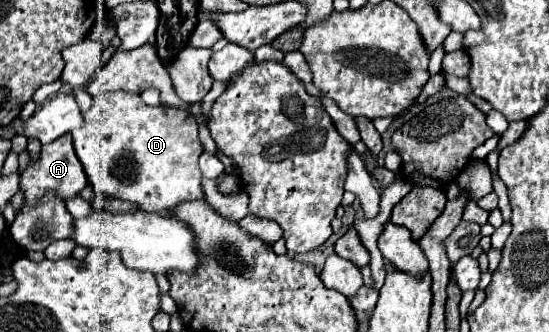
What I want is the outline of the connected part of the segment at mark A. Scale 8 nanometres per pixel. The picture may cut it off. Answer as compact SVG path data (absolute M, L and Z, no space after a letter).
M71 134L57 138L53 144L43 144L39 158L29 160L29 166L25 168L25 172L21 172L21 192L23 192L25 206L35 206L37 202L41 202L45 192L51 192L51 190L61 200L75 198L87 184L89 184L89 178L85 174L85 168L79 162L79 158L75 156Z

